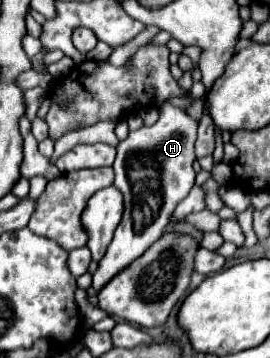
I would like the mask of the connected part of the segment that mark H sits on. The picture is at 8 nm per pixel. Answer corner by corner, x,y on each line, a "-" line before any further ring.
164,103
162,105
160,119
152,127
140,127
136,131
130,131
130,135
116,145
118,155
116,155
116,161
112,165
114,167
114,187
124,195
124,217
122,217
118,229
114,233
114,239
112,239
106,255
102,257
102,261
98,265
98,271
94,273
92,287
96,291
100,291
102,285
106,285
114,277
114,273
122,271
126,265
130,265
130,261
134,261
136,257
140,257
158,237
162,237
164,229
170,223
170,217
174,213
174,207
194,187
196,173
192,169
192,163
196,159
196,155
194,155
196,127
198,127
198,123
190,115
186,115
178,107
172,107
170,103

